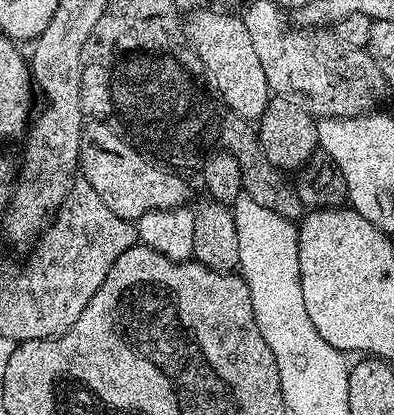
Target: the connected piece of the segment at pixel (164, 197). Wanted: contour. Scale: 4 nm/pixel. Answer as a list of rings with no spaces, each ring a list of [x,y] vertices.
[[[83,124],[78,163],[81,176],[86,176],[85,184],[91,185],[118,218],[137,221],[152,210],[177,209],[187,204],[190,191],[181,174],[156,164],[104,124]]]

